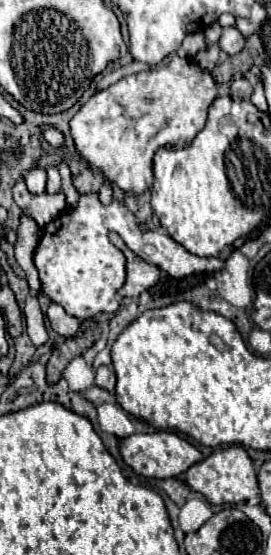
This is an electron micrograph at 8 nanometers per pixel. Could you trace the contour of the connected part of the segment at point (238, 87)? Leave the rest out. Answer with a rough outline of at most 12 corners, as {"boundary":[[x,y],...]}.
{"boundary":[[245,77],[231,81],[231,97],[247,101],[253,93],[253,85]]}

